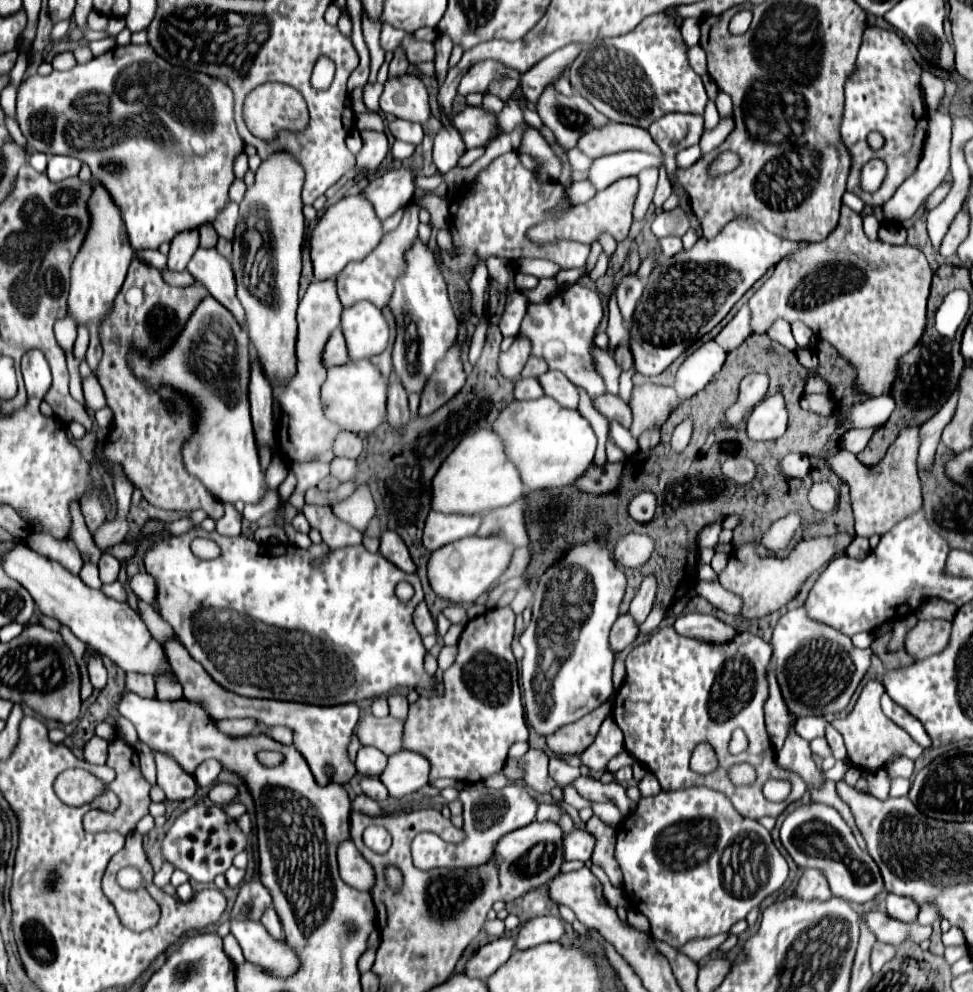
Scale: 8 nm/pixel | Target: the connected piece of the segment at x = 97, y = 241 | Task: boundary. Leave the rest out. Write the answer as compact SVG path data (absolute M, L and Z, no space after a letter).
M93 182L95 190L93 196L89 196L89 216L93 216L93 224L89 224L87 238L81 244L79 256L71 264L70 288L69 288L69 312L77 318L79 324L87 324L91 332L91 342L87 348L87 364L95 372L101 360L101 344L97 326L101 318L109 312L117 292L121 290L127 268L133 258L133 248L129 244L125 224L121 220L121 208L117 208L115 200L105 192L105 188L99 182Z

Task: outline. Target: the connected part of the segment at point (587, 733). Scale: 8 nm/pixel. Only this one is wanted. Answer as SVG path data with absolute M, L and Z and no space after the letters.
M612 698L595 708L593 712L589 712L589 716L583 716L581 720L567 724L565 728L559 728L555 734L547 736L547 746L561 756L581 754L595 740L599 726L611 714L611 705Z

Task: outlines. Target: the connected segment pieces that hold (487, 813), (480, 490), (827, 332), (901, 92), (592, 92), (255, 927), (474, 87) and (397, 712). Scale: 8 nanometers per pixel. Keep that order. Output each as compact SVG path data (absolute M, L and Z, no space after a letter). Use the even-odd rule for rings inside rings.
M507 786L497 792L483 790L463 790L459 794L459 800L463 802L463 832L465 840L461 844L445 844L445 848L439 848L439 838L435 834L421 834L413 840L413 862L421 870L429 870L429 864L439 864L445 868L477 868L481 864L489 864L493 860L495 844L499 836L505 836L517 828L523 828L535 820L537 802L517 786Z
M481 430L473 436L465 436L443 460L437 476L433 476L433 510L445 514L483 514L513 504L523 492L519 472L515 464L507 460L501 438L491 430Z
M841 208L839 226L817 244L783 258L773 276L749 298L751 328L765 334L775 320L801 320L821 340L829 340L855 370L853 390L877 398L891 390L897 360L923 334L933 272L921 250L871 242L863 232L861 214Z
M877 26L865 28L865 36L861 40L855 66L857 66L855 72L873 72L871 74L873 78L869 80L869 76L857 76L853 72L845 82L845 114L841 122L841 138L843 144L849 148L849 154L853 156L853 168L849 170L847 191L857 194L865 204L876 207L887 202L895 194L897 186L915 172L921 160L925 132L928 131L928 115L919 82L921 66L915 62L901 36ZM871 130L881 132L885 138L883 148L877 152L873 152L867 144L867 134ZM871 158L879 158L887 164L887 178L883 186L874 193L863 192L859 188L861 166Z
M665 12L647 16L625 36L599 38L593 44L585 44L569 66L569 80L575 92L609 120L641 128L649 128L651 122L669 112L703 114L709 100L701 76L689 66L687 44L681 40L679 26Z
M231 920L231 934L241 944L245 960L273 970L275 976L289 976L299 968L295 952L285 940L273 940L261 922Z
M481 60L477 62L461 80L459 84L459 94L467 96L471 92L485 92L493 80L505 80L513 78L519 80L519 72L513 68L507 68L499 60Z
M389 694L387 696L389 700L389 708L391 708L391 716L395 716L397 720L407 720L407 708L409 708L409 702L405 696L401 694Z

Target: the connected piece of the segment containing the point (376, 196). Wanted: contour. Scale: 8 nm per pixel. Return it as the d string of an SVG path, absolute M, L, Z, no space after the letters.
M389 170L371 180L361 190L361 194L373 204L377 218L385 220L395 214L401 204L409 202L409 198L415 194L413 178L415 174L411 170Z

